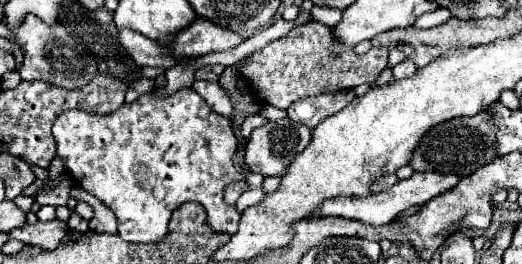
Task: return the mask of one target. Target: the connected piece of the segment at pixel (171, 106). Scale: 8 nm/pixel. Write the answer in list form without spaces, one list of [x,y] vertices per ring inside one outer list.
[[[180,89],[168,97],[156,91],[140,95],[134,103],[124,103],[110,115],[86,113],[72,109],[62,113],[52,127],[56,141],[56,153],[64,161],[64,169],[78,181],[82,189],[98,197],[118,219],[118,235],[130,243],[158,243],[168,233],[168,221],[172,211],[184,203],[200,203],[206,211],[206,223],[214,231],[234,235],[238,231],[240,213],[236,207],[226,205],[222,191],[228,183],[242,179],[236,171],[232,157],[238,149],[238,139],[230,127],[230,119],[218,115],[210,105],[194,91]]]

